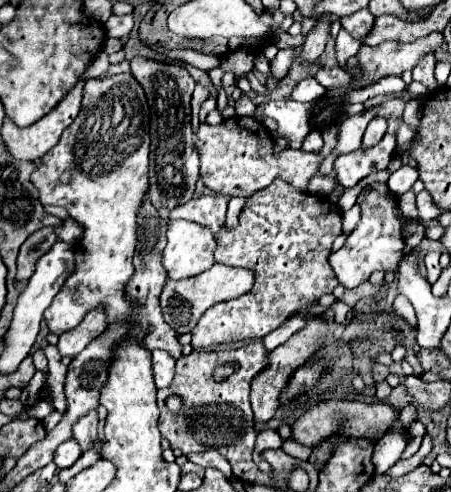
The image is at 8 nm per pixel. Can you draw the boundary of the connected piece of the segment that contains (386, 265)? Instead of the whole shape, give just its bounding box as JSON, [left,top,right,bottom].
[329,184,405,288]

